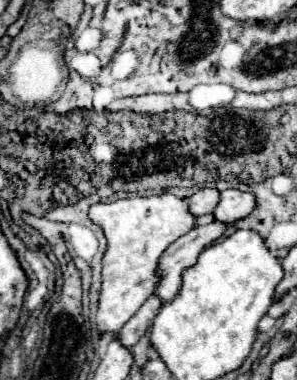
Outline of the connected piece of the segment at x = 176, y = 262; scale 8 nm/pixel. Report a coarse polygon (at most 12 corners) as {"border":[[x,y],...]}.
{"border":[[213,221],[191,229],[163,251],[155,269],[161,305],[177,297],[183,271],[201,249],[223,237]]}

